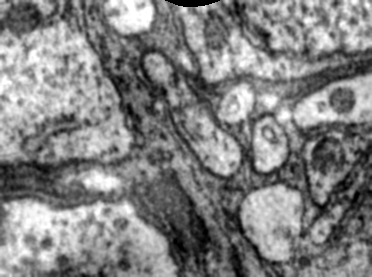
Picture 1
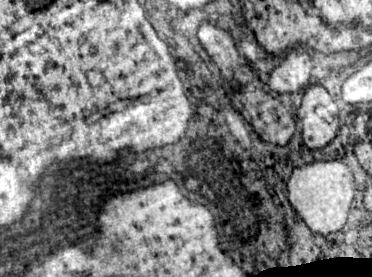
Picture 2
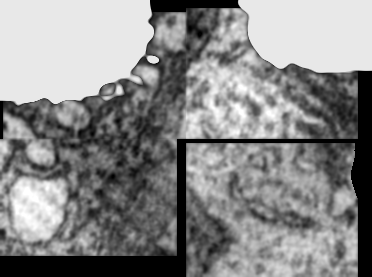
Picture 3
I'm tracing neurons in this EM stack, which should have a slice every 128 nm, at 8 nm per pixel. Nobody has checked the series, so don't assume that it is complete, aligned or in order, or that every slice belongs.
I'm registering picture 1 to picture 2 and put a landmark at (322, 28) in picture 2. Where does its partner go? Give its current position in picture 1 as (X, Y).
(273, 63)

